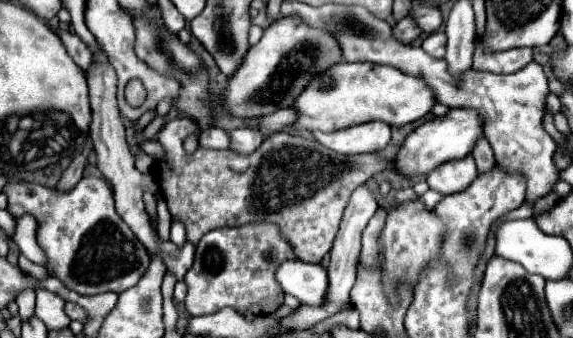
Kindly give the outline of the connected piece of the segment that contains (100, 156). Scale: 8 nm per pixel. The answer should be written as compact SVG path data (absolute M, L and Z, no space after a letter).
M99 57L99 61L93 59L93 67L87 71L87 83L89 83L89 99L91 99L91 139L95 143L95 153L97 153L97 167L101 169L101 173L105 175L105 179L111 183L113 187L113 195L115 195L115 205L117 205L117 213L121 215L121 219L131 227L131 231L135 233L135 237L145 245L149 255L159 255L161 261L165 263L167 271L175 275L177 281L181 281L187 273L187 269L193 265L193 255L195 255L195 247L191 243L185 243L181 247L181 257L179 257L179 249L173 243L165 243L157 231L151 227L149 217L145 213L145 205L143 205L143 193L145 191L157 191L157 183L153 181L153 177L143 177L137 169L135 169L135 161L133 161L133 153L125 141L125 127L121 121L121 113L117 107L117 81L115 81L115 71L111 69L111 65L107 65L107 57Z

